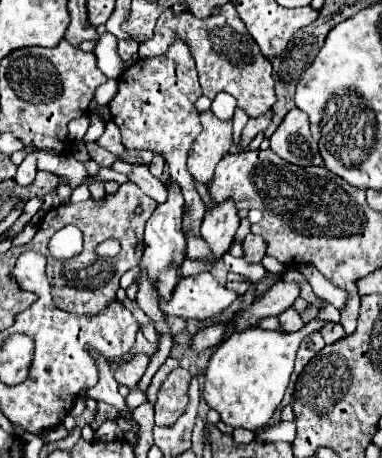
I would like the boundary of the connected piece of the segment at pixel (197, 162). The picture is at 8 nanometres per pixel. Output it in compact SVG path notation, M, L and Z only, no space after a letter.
M210 110L200 114L202 132L188 152L188 170L194 180L210 184L216 164L232 148L232 120L222 122Z

